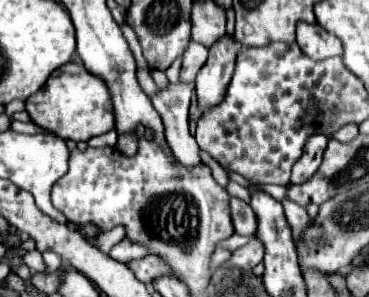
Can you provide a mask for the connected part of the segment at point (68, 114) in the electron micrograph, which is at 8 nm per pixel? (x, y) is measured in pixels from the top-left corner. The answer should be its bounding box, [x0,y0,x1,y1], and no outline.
[25,62,115,142]

